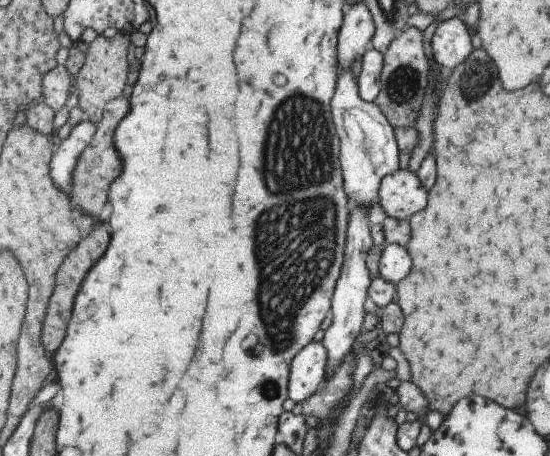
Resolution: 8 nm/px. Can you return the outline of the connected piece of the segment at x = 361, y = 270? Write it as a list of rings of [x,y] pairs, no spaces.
[[[356,206],[351,210],[349,221],[349,239],[345,249],[345,263],[341,269],[341,276],[333,297],[333,309],[331,326],[326,330],[323,342],[329,353],[329,373],[327,379],[333,376],[337,367],[342,363],[346,354],[354,347],[358,335],[363,332],[368,306],[366,301],[370,299],[368,290],[372,285],[370,281],[371,271],[368,267],[370,250],[375,246],[372,239],[372,227],[370,227],[370,210],[366,206]]]

